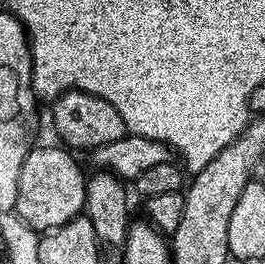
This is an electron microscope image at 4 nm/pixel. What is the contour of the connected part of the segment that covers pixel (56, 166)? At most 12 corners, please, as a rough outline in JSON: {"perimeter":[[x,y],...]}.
{"perimeter":[[35,145],[20,168],[16,213],[37,232],[86,208],[73,153]]}

